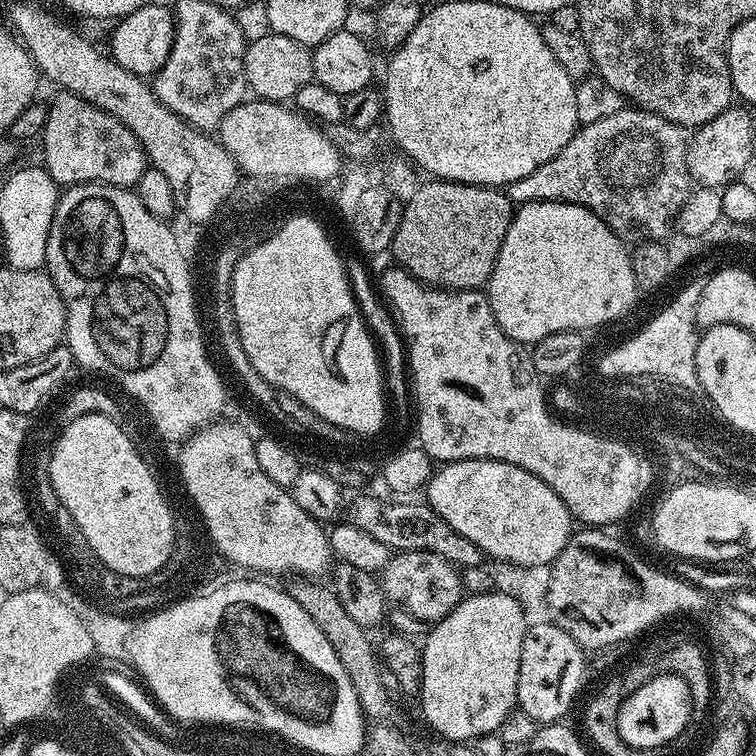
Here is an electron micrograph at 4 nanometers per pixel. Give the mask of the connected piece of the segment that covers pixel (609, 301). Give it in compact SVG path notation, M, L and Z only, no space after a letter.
M534 202L515 209L492 277L487 282L486 295L504 333L518 344L531 346L546 338L546 334L600 328L626 315L638 297L638 289L625 241L615 236L602 218L577 204Z

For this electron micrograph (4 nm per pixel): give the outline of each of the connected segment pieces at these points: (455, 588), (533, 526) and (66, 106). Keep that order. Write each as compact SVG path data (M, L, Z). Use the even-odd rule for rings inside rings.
M396 552L382 573L385 601L390 605L390 624L397 633L427 633L433 624L446 618L464 599L466 591L461 580L461 569L429 552Z
M453 460L445 463L437 467L428 479L427 492L428 505L446 518L446 522L450 522L458 534L470 538L470 542L474 542L474 546L478 546L485 557L496 562L504 561L518 567L551 565L574 531L574 518L568 512L568 507L554 490L550 490L550 486L546 486L546 482L501 460Z
M61 91L47 105L48 117L44 127L43 167L52 175L52 184L112 184L116 188L135 189L144 169L149 167L144 147L125 124L118 122L106 110Z

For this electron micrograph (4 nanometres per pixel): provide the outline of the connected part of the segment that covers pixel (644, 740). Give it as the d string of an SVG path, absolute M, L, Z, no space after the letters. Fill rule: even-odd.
M669 672L650 678L650 682L638 686L638 690L627 693L618 710L618 734L622 734L622 742L635 748L671 745L692 723L690 686Z

